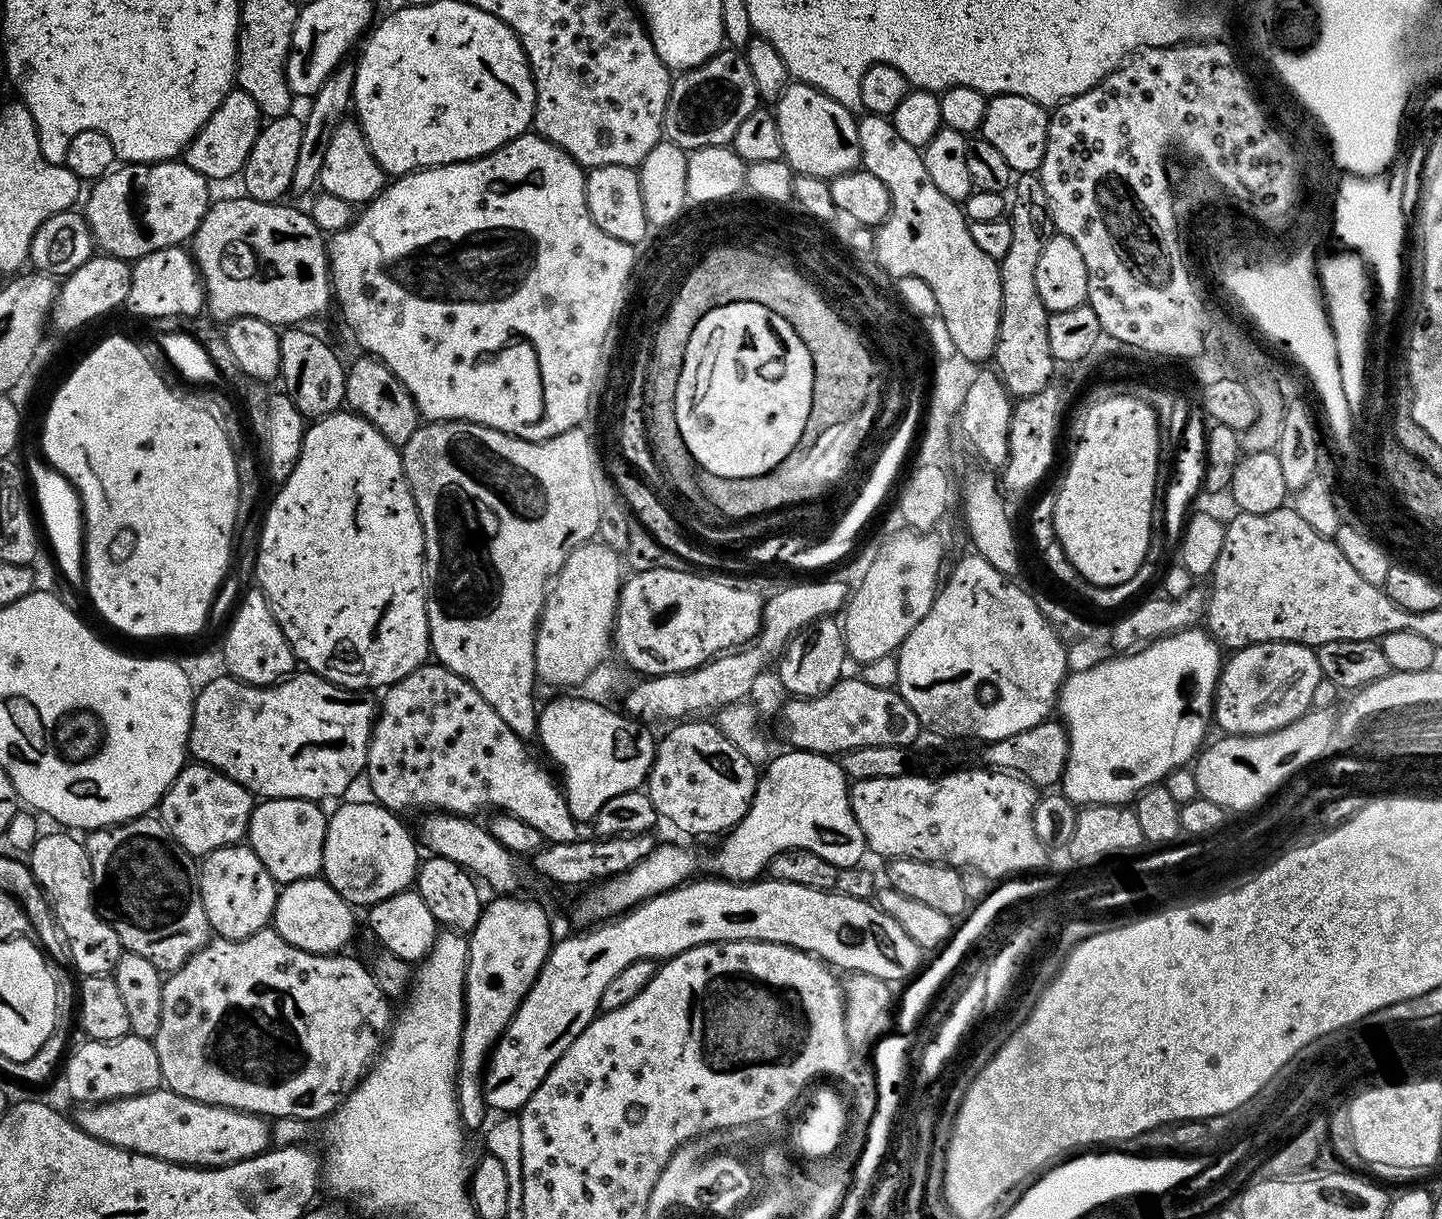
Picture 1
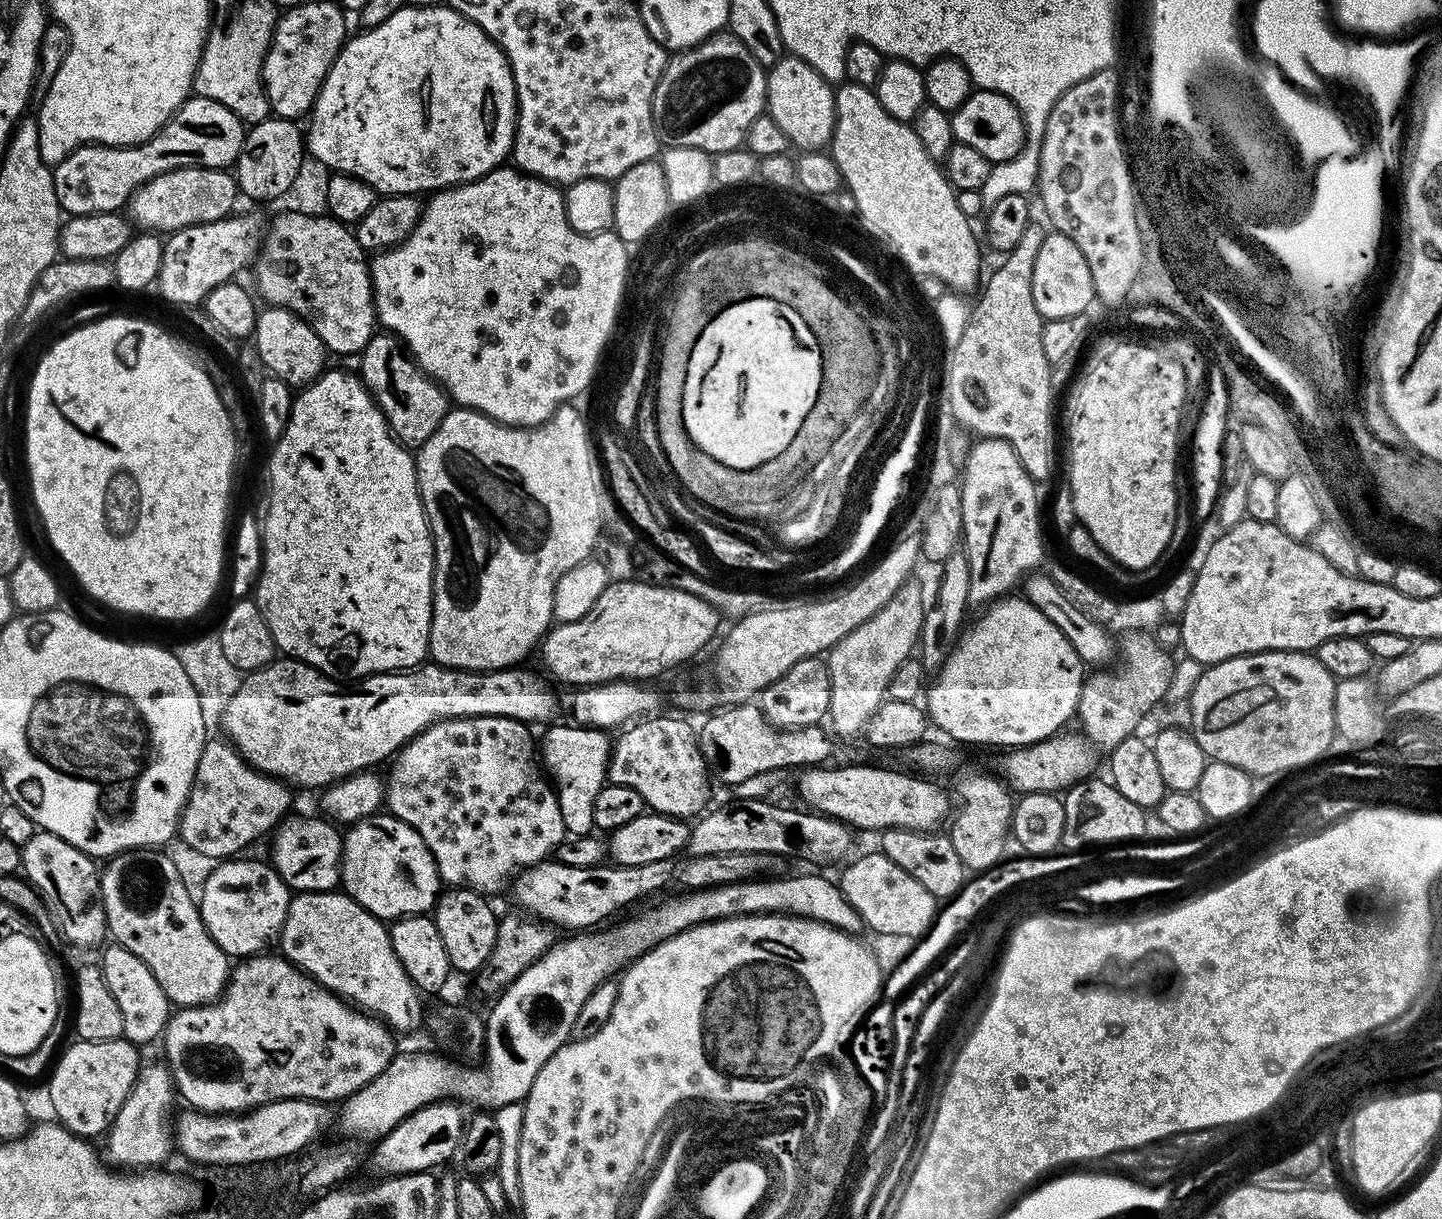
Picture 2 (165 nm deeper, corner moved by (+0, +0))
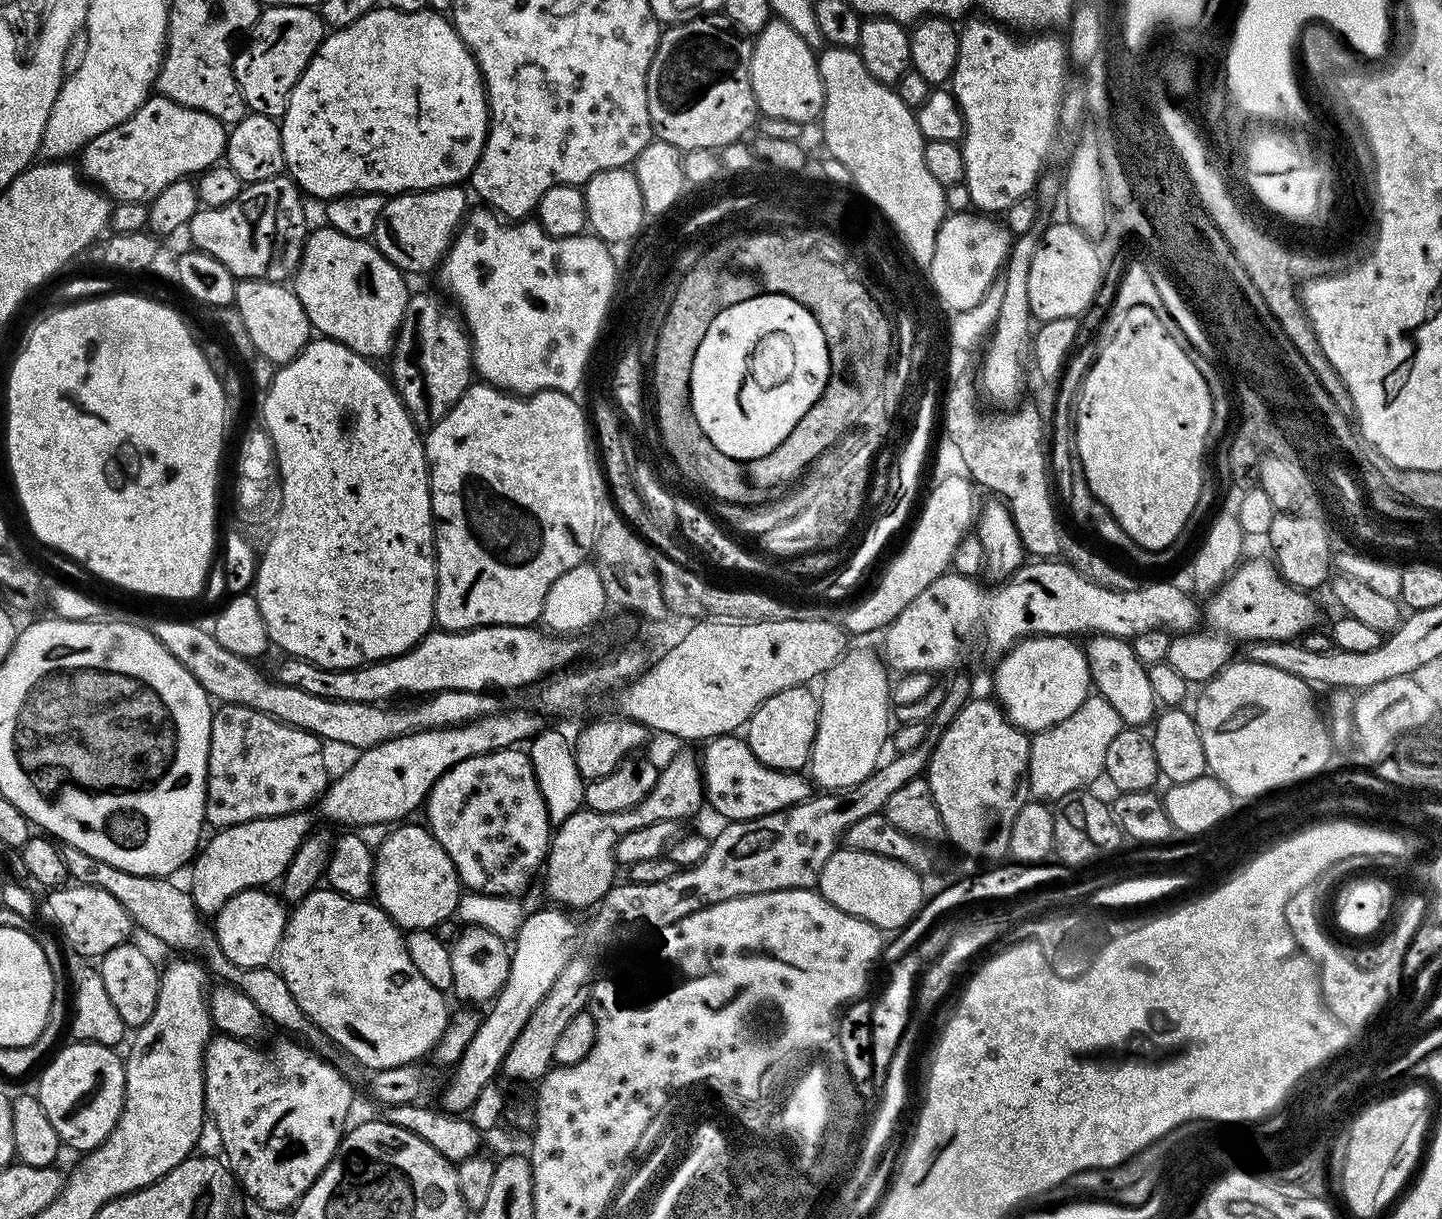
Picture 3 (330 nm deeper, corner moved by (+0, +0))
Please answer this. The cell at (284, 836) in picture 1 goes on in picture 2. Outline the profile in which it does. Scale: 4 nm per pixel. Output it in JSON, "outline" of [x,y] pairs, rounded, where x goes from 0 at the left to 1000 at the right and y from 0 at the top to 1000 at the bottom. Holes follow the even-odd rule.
{"outline":[[[200,669],[191,677],[187,686],[187,708],[200,725],[200,729],[205,733],[232,732],[236,728],[236,701],[239,696],[236,680],[232,675],[220,669]]]}

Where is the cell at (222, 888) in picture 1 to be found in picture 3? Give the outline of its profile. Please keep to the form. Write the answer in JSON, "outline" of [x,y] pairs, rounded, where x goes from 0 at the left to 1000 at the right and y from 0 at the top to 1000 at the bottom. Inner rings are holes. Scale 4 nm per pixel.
{"outline":[[[174,728],[162,733],[162,737],[155,742],[148,752],[151,776],[154,778],[157,786],[162,789],[162,792],[182,794],[188,792],[192,787],[194,774],[197,769],[198,745],[193,734],[188,735],[186,732],[188,731]]]}

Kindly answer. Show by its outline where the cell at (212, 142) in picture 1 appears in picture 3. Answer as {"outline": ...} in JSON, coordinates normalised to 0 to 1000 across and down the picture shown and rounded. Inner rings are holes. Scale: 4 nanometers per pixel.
{"outline":[[[106,77],[87,100],[58,119],[54,126],[54,138],[78,165],[103,167],[118,149],[135,145],[152,135],[158,119],[158,110],[159,106],[151,97]]]}

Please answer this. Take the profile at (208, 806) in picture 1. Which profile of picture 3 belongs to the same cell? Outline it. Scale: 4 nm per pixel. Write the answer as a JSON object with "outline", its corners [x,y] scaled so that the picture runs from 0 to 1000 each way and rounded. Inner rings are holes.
{"outline":[[[153,577],[147,585],[146,596],[142,674],[152,681],[218,660],[229,642],[224,613],[217,600],[197,594],[173,579]]]}

